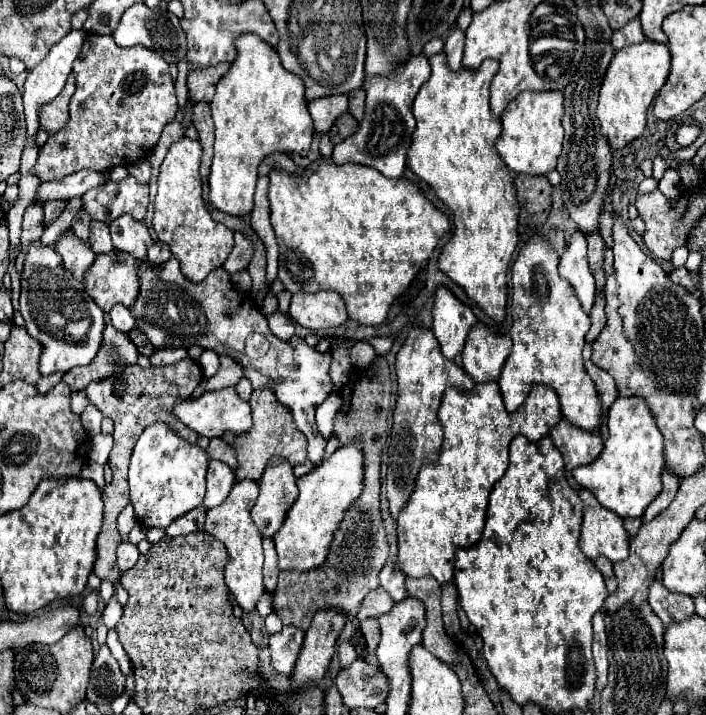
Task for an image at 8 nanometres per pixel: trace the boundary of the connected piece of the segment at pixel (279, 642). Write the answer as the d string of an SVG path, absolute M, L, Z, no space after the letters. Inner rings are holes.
M283 627L279 633L269 637L271 661L277 673L291 675L295 669L295 661L299 657L305 633L297 627Z

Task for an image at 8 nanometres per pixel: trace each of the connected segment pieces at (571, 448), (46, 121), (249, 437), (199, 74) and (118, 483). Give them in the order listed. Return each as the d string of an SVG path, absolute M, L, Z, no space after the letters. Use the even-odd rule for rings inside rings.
M561 419L561 423L551 429L549 437L553 439L553 445L561 451L567 471L573 471L579 465L593 463L593 459L597 459L603 449L601 435L587 433L565 419Z
M71 73L63 91L53 99L53 103L49 103L49 107L41 107L41 115L39 115L41 129L47 131L49 135L61 131L67 125L67 121L69 121L69 99L73 95L73 89L75 89L75 79Z
M255 389L249 405L253 409L253 427L249 433L245 435L233 435L233 433L225 433L221 439L225 443L229 443L235 453L237 453L237 469L235 469L235 477L241 479L251 479L251 481L259 481L263 475L263 469L267 465L267 461L273 455L285 457L291 465L301 465L307 461L307 439L305 435L301 435L301 431L297 431L293 417L289 415L289 411L285 411L285 407L277 405L277 399L273 399L273 391L265 391L265 389Z
M219 63L217 67L207 67L207 71L189 71L187 87L195 101L211 101L215 95L215 85L229 71L229 63Z
M183 359L181 363L175 365L165 365L165 367L127 367L121 375L117 375L117 379L105 379L101 383L91 383L85 393L89 397L89 401L109 419L113 419L115 423L115 445L113 451L109 455L109 465L113 469L113 481L111 485L107 485L103 489L103 503L105 503L105 517L103 517L103 527L97 539L97 561L95 561L95 569L93 573L99 579L105 581L119 581L121 571L117 567L117 555L115 549L121 543L121 535L117 531L117 515L121 513L121 509L129 503L129 485L127 485L127 469L129 469L129 457L133 453L133 447L139 439L139 435L153 423L165 423L167 427L171 427L181 439L195 443L197 441L197 433L189 431L175 415L173 415L173 407L191 397L193 389L203 381L203 371L199 367L197 361L193 359Z

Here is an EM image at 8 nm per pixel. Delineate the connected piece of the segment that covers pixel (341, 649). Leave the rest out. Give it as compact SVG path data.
M349 641L339 643L339 647L337 647L337 655L339 655L341 667L349 667L349 665L357 659L357 653L355 653L355 649L353 649L353 645L351 645Z

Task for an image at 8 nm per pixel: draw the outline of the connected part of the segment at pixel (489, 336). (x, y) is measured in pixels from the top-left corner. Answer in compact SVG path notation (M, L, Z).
M477 323L469 333L463 351L463 369L475 383L497 381L511 353L511 337L495 335L485 325Z

